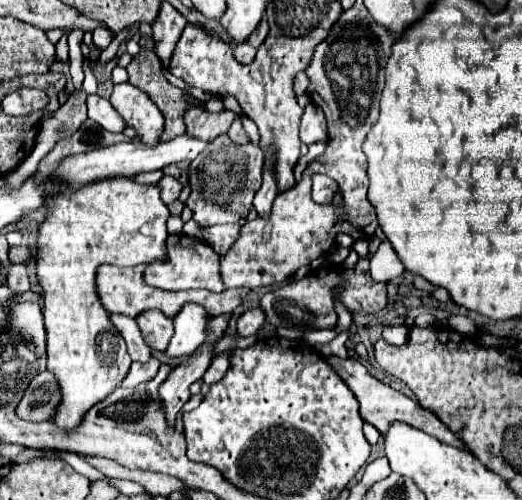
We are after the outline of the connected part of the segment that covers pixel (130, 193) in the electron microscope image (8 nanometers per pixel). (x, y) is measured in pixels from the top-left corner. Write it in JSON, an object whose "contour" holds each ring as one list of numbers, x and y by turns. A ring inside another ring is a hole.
{"contour":[[126,176,96,180,82,188,72,188,66,182,50,180,46,184,44,206,48,208,48,214,38,230,36,276,44,298,42,314,48,332,48,370,54,372,62,390,62,406,58,406,56,424,62,428,74,428,80,424,88,408,106,398,110,390,114,390,124,380,132,362,126,352,122,334,114,328,110,322,110,312,106,312,98,298,94,280,96,270,100,264,138,266,150,264,156,258,164,258,164,240,168,236,166,220,170,210,160,198,158,184,138,184,134,178]]}

